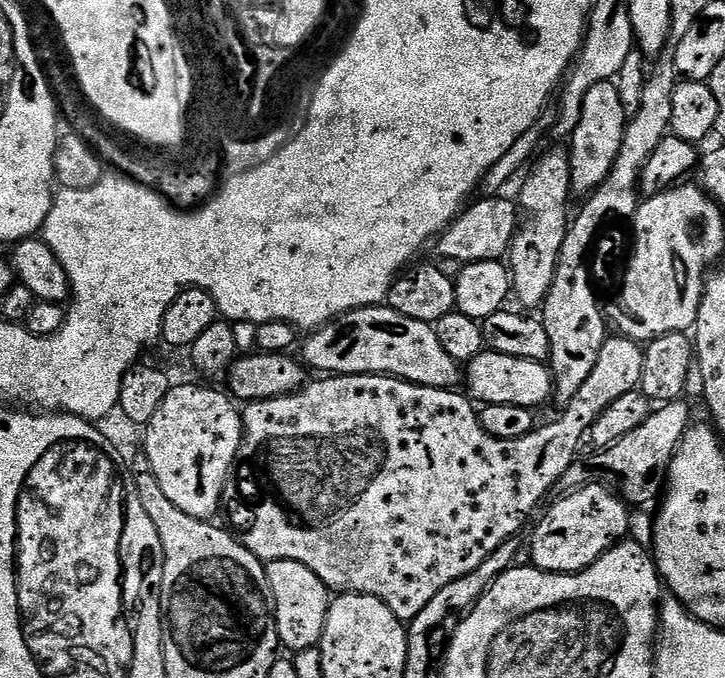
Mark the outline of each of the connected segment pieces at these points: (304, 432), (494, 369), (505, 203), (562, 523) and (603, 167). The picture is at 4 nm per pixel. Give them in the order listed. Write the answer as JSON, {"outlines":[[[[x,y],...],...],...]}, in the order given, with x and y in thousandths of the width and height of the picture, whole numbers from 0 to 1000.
{"outlines":[[[[840,494],[825,522],[825,534],[819,534],[814,558],[803,563],[797,581],[792,581],[788,593],[774,606],[778,609],[763,625],[756,625],[752,631],[741,630],[713,649],[694,649],[670,640],[652,591],[639,577],[589,572],[581,566],[568,566],[563,560],[550,560],[548,555],[452,552],[446,558],[436,558],[432,566],[430,562],[421,565],[419,571],[410,572],[397,584],[346,591],[334,608],[337,645],[326,671],[326,683],[309,708],[308,754],[314,754],[314,767],[320,771],[319,783],[324,795],[357,826],[417,829],[428,835],[428,841],[433,841],[433,847],[439,847],[439,853],[444,853],[444,858],[459,875],[497,873],[502,879],[519,879],[532,894],[538,894],[541,904],[552,914],[566,916],[582,901],[588,888],[593,888],[593,882],[599,882],[599,876],[604,876],[604,870],[610,870],[610,864],[621,864],[621,858],[648,847],[648,841],[659,841],[659,835],[665,835],[665,829],[670,829],[670,823],[676,823],[676,817],[681,817],[687,805],[714,791],[713,786],[721,782],[723,771],[735,765],[734,754],[749,740],[761,718],[766,721],[771,715],[783,689],[796,678],[801,665],[800,653],[804,649],[807,653],[830,605],[836,605],[841,593],[852,593],[858,581],[869,581],[881,574],[887,532],[888,513],[879,503],[870,501],[868,496]]],[[[677,516],[661,519],[654,529],[644,532],[643,572],[650,588],[663,597],[697,596],[735,605],[743,603],[743,596],[750,596],[754,590],[760,591],[764,584],[761,550],[754,535]]],[[[695,286],[668,289],[658,301],[647,299],[634,317],[606,348],[600,350],[601,372],[608,378],[606,382],[630,383],[630,391],[639,392],[699,379],[701,366],[712,348],[714,335],[714,301],[710,294],[699,295],[698,291],[699,288]]],[[[808,714],[785,724],[745,768],[738,768],[732,830],[750,844],[774,847],[814,836],[829,817],[868,789],[866,754],[868,745],[834,715]]],[[[832,118],[814,133],[803,150],[803,162],[797,174],[797,186],[786,196],[786,257],[789,258],[790,285],[815,286],[828,276],[828,271],[841,257],[847,239],[852,233],[852,221],[858,215],[863,162],[858,156],[858,145],[852,139],[848,122]]]]}

